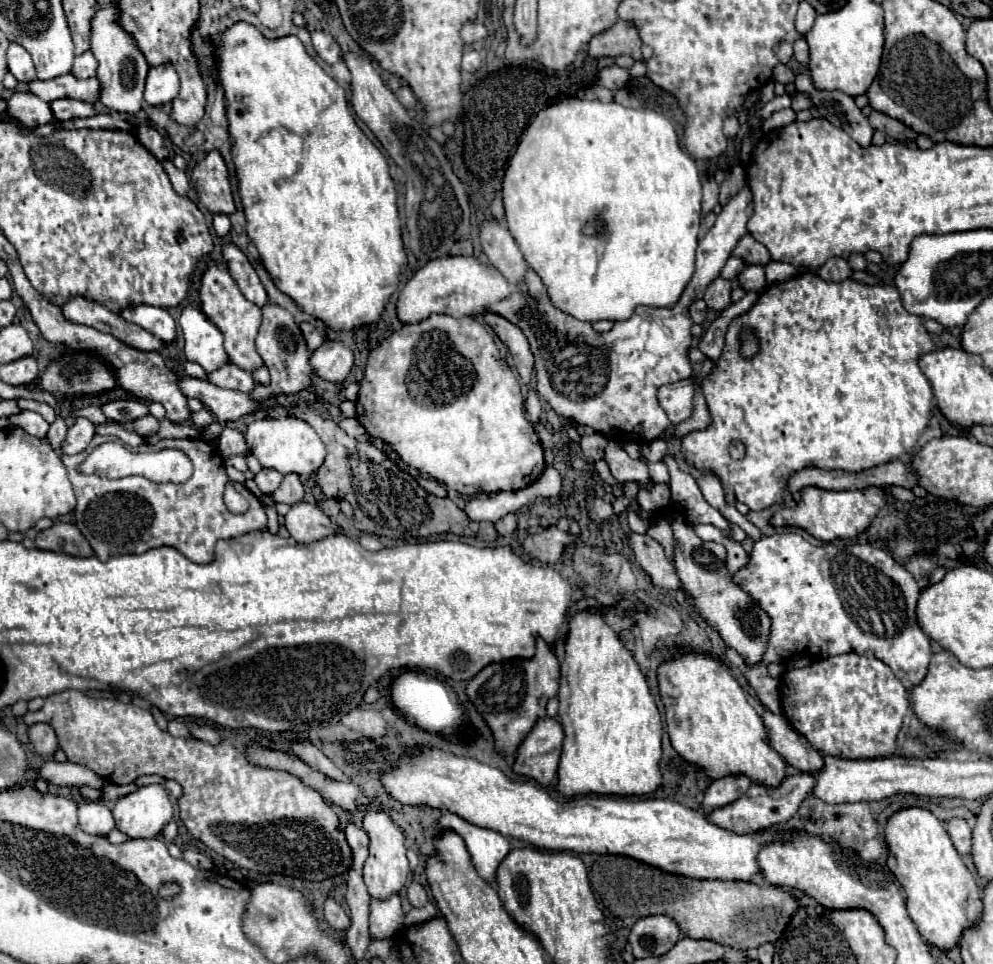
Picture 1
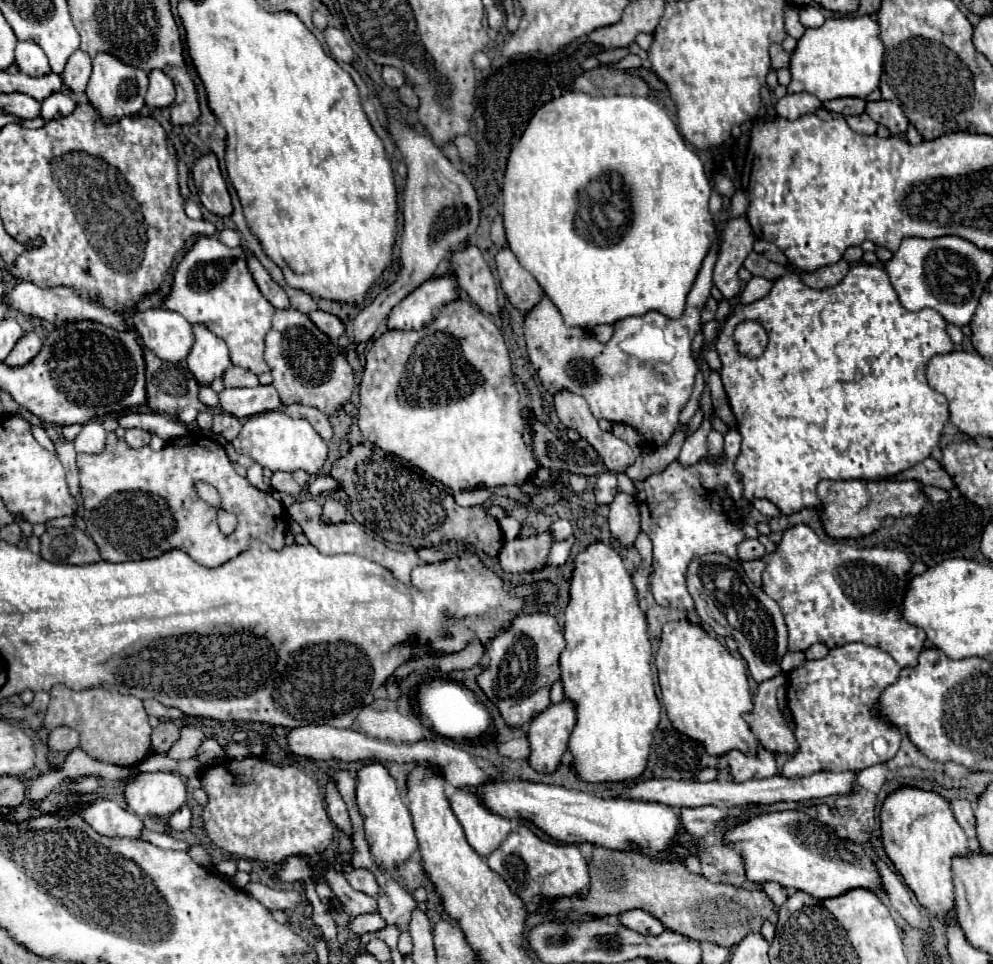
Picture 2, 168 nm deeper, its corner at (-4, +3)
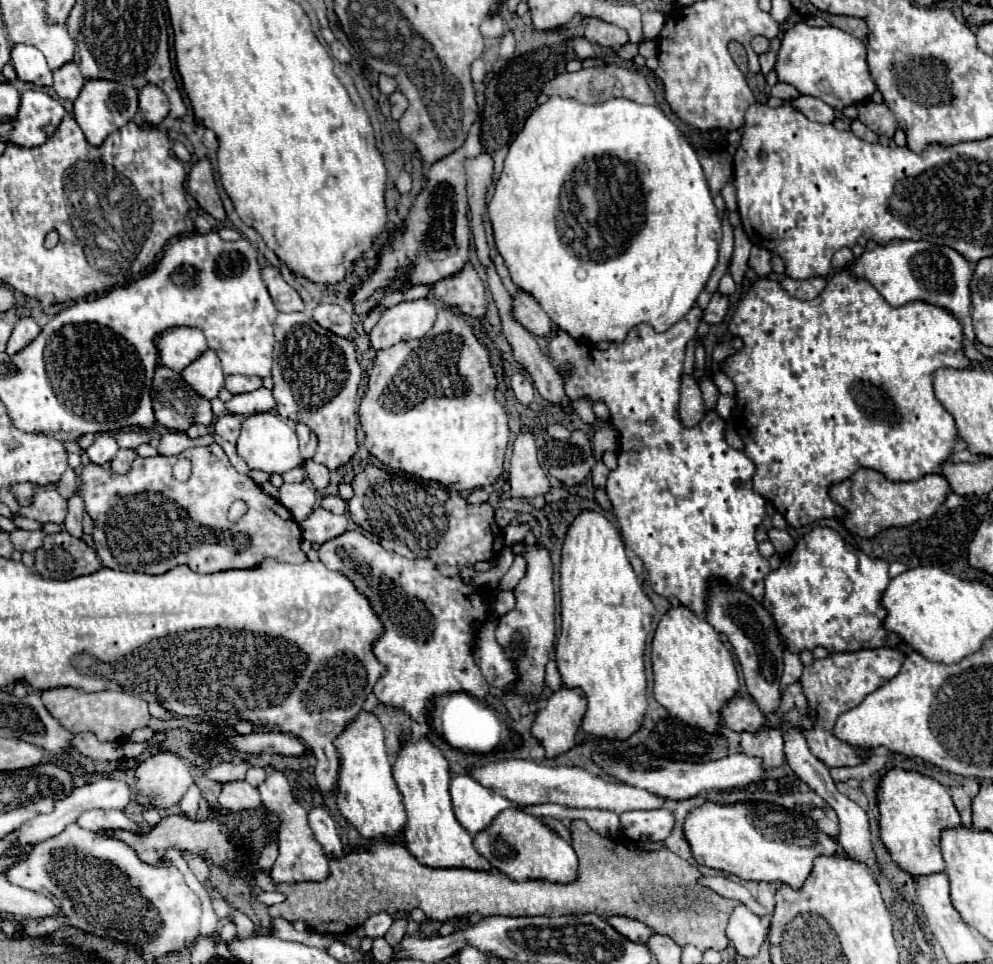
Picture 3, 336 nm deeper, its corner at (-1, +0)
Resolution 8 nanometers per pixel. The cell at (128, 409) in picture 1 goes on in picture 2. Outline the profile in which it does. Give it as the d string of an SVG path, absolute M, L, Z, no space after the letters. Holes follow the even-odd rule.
M124 413L118 417L118 423L128 429L128 427L140 427L140 429L146 429L150 431L152 435L158 435L162 437L164 441L172 441L172 439L178 439L178 437L184 437L188 431L182 423L172 423L168 415L162 415L162 413Z

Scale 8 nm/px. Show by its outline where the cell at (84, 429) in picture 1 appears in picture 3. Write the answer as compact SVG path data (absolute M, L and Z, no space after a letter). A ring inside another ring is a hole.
M103 432L103 434L97 434L97 436L95 436L93 446L87 448L85 452L87 452L87 458L89 458L93 464L103 466L103 464L107 464L107 462L111 462L111 460L115 458L117 450L119 450L119 446L117 446L115 438L113 438L111 434Z

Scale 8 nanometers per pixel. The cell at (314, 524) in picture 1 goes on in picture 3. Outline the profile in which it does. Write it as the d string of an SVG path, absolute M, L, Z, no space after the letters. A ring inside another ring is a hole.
M357 530L325 542L319 548L319 558L329 570L345 574L369 598L383 622L381 638L373 644L373 654L387 670L373 688L381 704L401 708L423 724L429 722L433 698L441 694L467 692L483 698L489 692L489 684L471 656L471 642L489 616L491 594L461 578L443 576L427 558L409 560L389 552Z

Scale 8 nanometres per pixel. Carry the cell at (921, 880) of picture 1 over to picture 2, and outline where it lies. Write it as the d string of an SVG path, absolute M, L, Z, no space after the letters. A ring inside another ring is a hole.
M902 787L886 797L880 811L880 827L884 851L904 877L904 883L914 891L918 903L930 917L940 917L946 921L956 909L952 859L966 857L970 853L968 839L952 815L950 803L932 791Z

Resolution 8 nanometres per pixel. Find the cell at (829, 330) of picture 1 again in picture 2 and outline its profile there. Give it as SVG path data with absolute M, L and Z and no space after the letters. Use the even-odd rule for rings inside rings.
M854 265L836 287L828 287L828 289L820 289L820 291L808 287L798 273L786 273L784 277L778 277L774 281L770 293L766 297L762 297L760 301L754 301L750 305L738 305L728 315L722 329L730 329L730 335L724 335L724 331L718 335L716 351L718 351L720 361L722 361L720 375L722 375L724 391L728 395L732 413L736 417L736 427L742 435L742 451L736 457L734 467L742 479L744 499L748 499L748 501L768 499L780 509L780 513L786 513L786 515L796 513L802 507L816 507L818 509L820 501L816 497L816 485L820 479L886 479L886 477L898 475L900 471L912 467L918 461L924 461L926 457L930 457L932 449L938 445L938 439L942 435L942 427L948 419L948 401L942 393L932 391L928 387L926 363L938 353L952 351L954 345L952 345L950 337L946 335L946 321L940 313L936 313L934 309L920 309L920 311L912 313L912 311L902 307L896 291L888 279L888 273L882 267ZM746 319L762 323L762 327L768 333L770 343L768 343L764 355L758 359L748 359L744 355L740 355L736 349L734 337L732 337L734 327Z

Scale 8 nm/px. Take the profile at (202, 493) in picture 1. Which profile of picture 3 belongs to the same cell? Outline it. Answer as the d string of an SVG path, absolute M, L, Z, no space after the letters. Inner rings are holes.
M219 444L211 446L193 446L187 448L183 458L189 458L193 462L193 474L187 482L177 482L171 476L171 468L177 460L177 456L155 456L155 458L135 458L131 470L123 476L113 474L109 466L99 466L93 462L87 462L79 476L81 476L81 488L79 494L85 502L85 508L89 516L95 522L93 538L95 538L95 550L97 556L103 560L103 564L111 570L125 570L125 572L143 572L143 574L165 574L171 568L179 564L187 564L193 572L199 574L213 574L223 570L251 570L257 568L265 558L275 558L279 562L307 562L307 556L301 552L301 528L281 506L275 498L267 496L259 484L255 484L249 476L239 474L223 448ZM151 492L159 494L161 498L151 498ZM235 500L247 502L249 510L239 518L239 522L227 520L227 510ZM213 528L213 530L207 530ZM229 534L247 534L249 540L229 540ZM225 536L225 538L223 538Z

